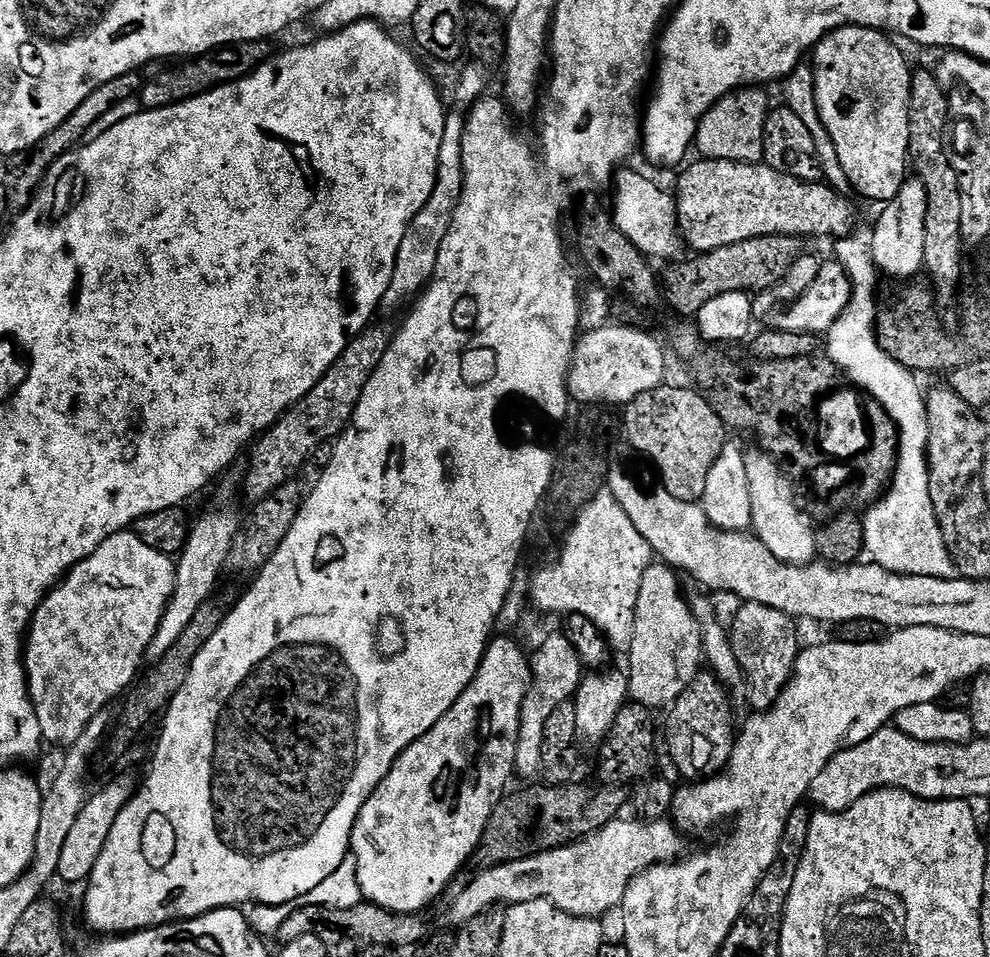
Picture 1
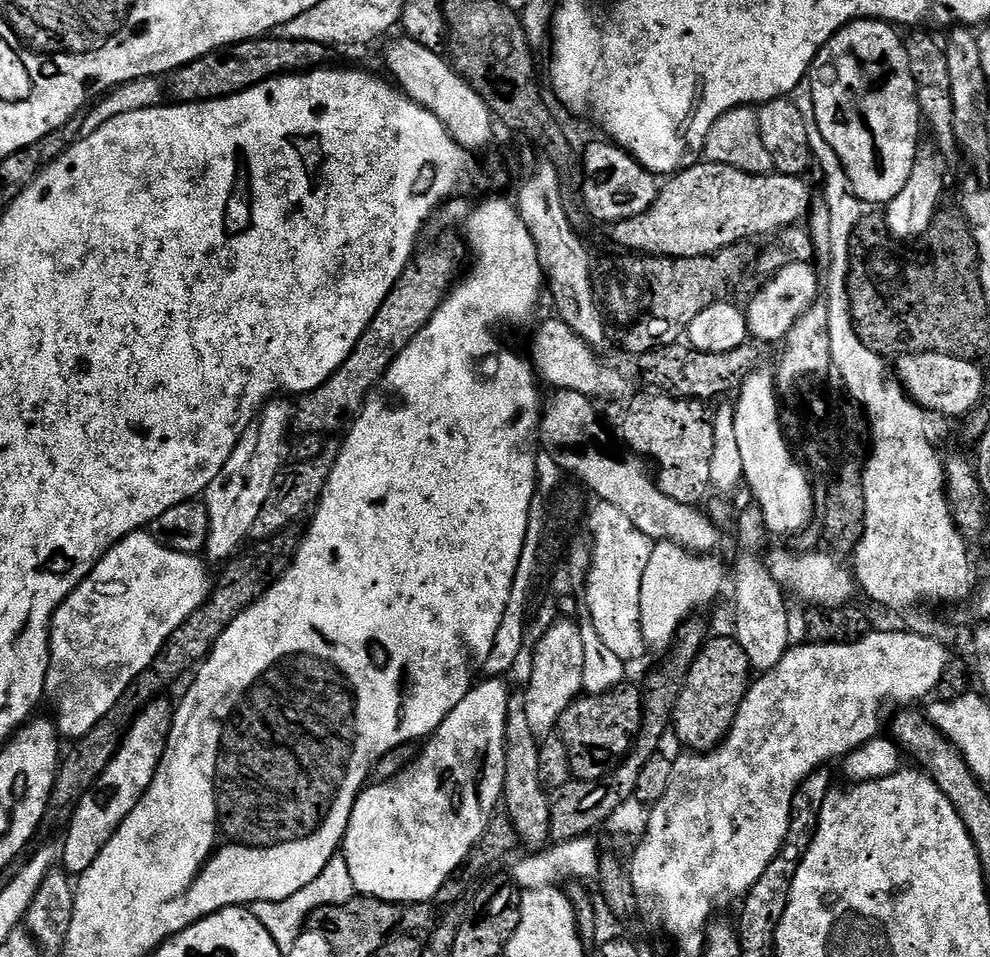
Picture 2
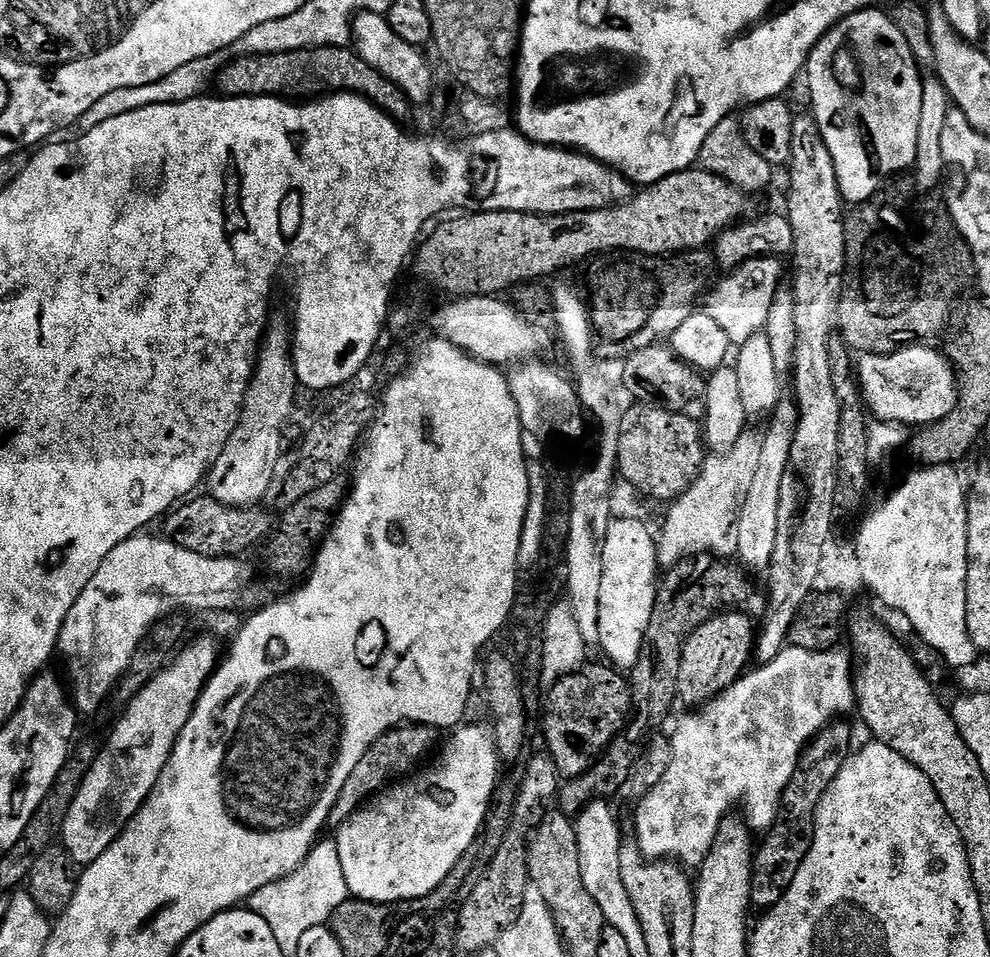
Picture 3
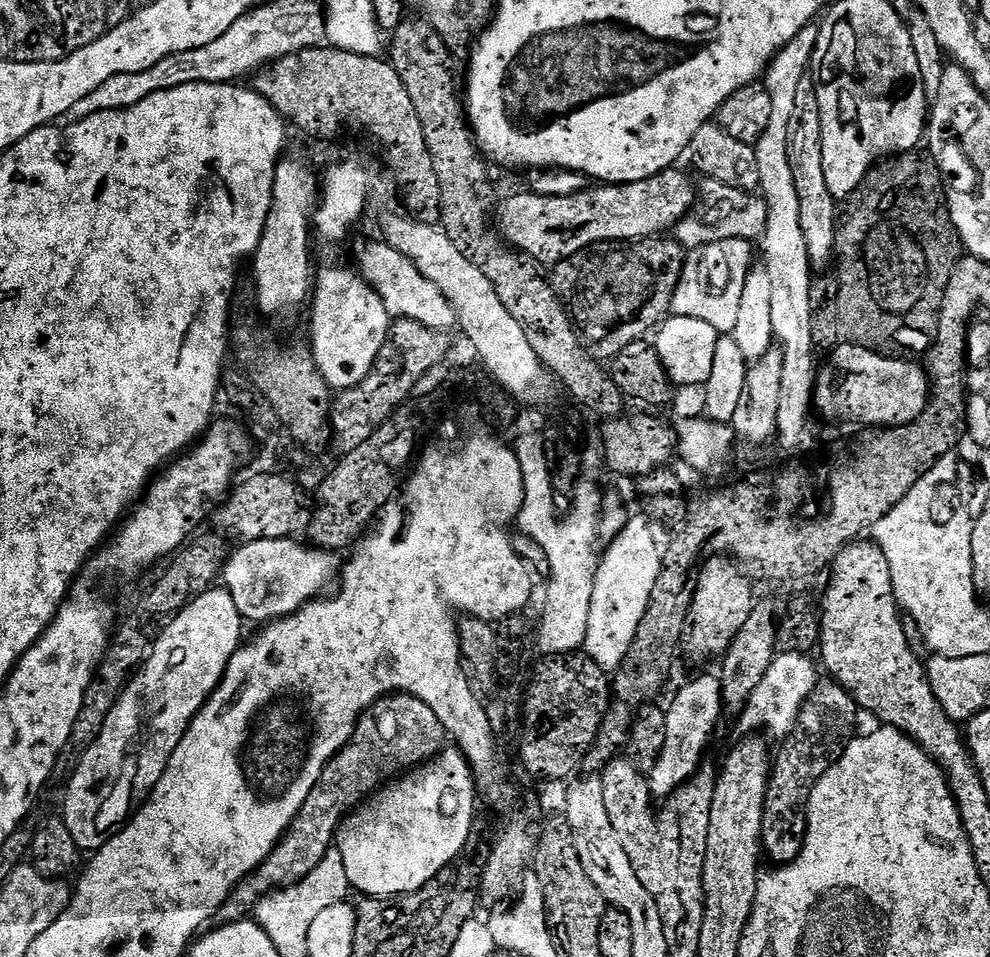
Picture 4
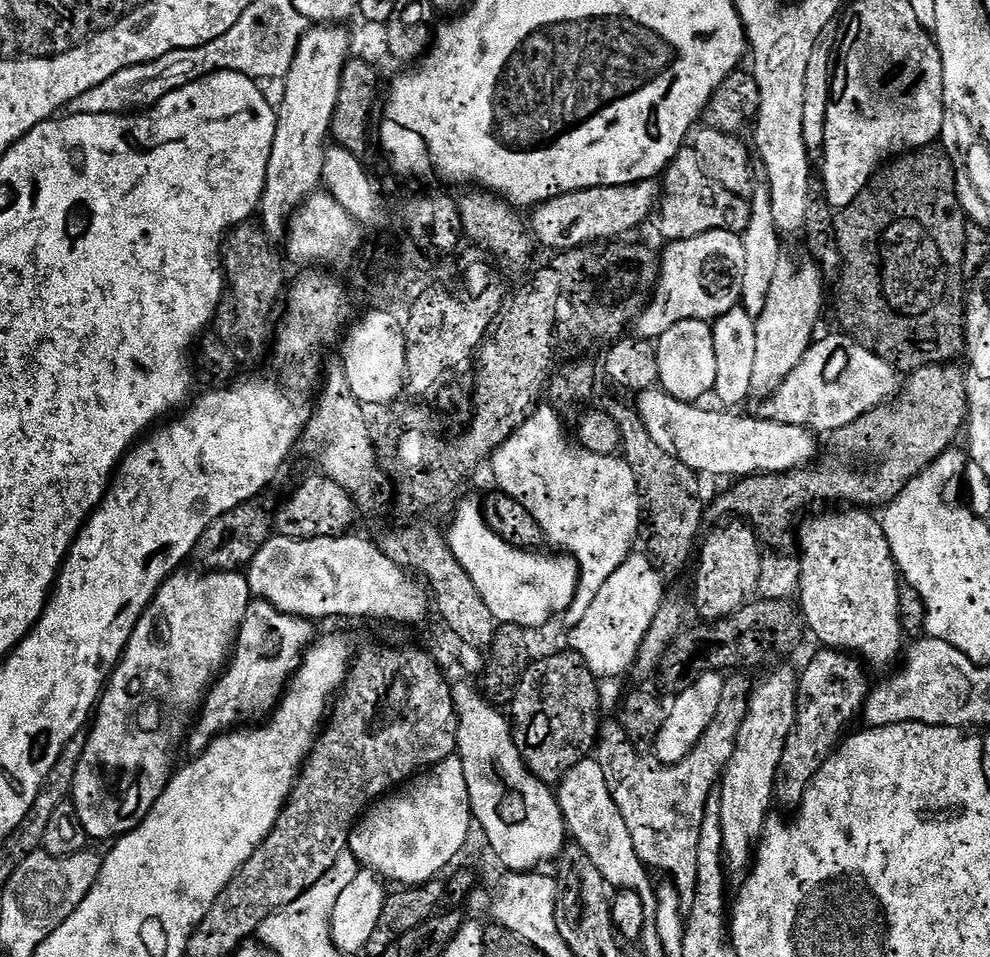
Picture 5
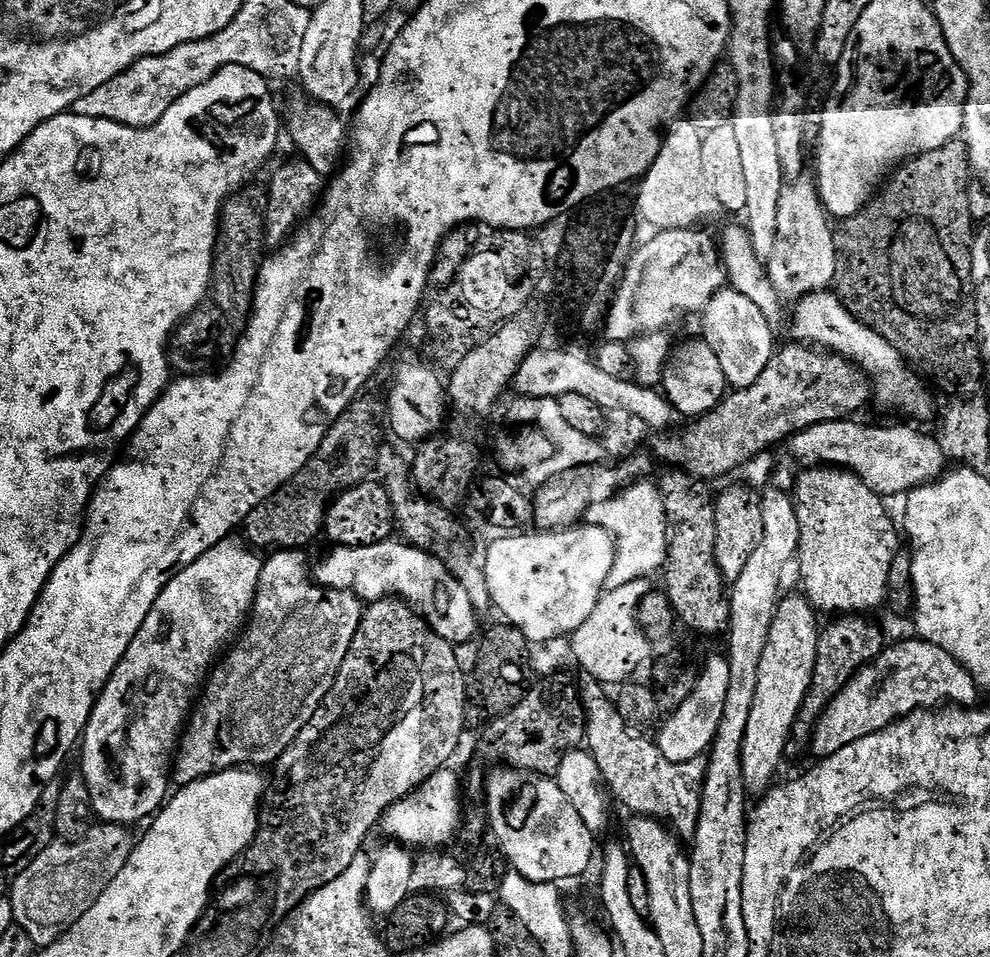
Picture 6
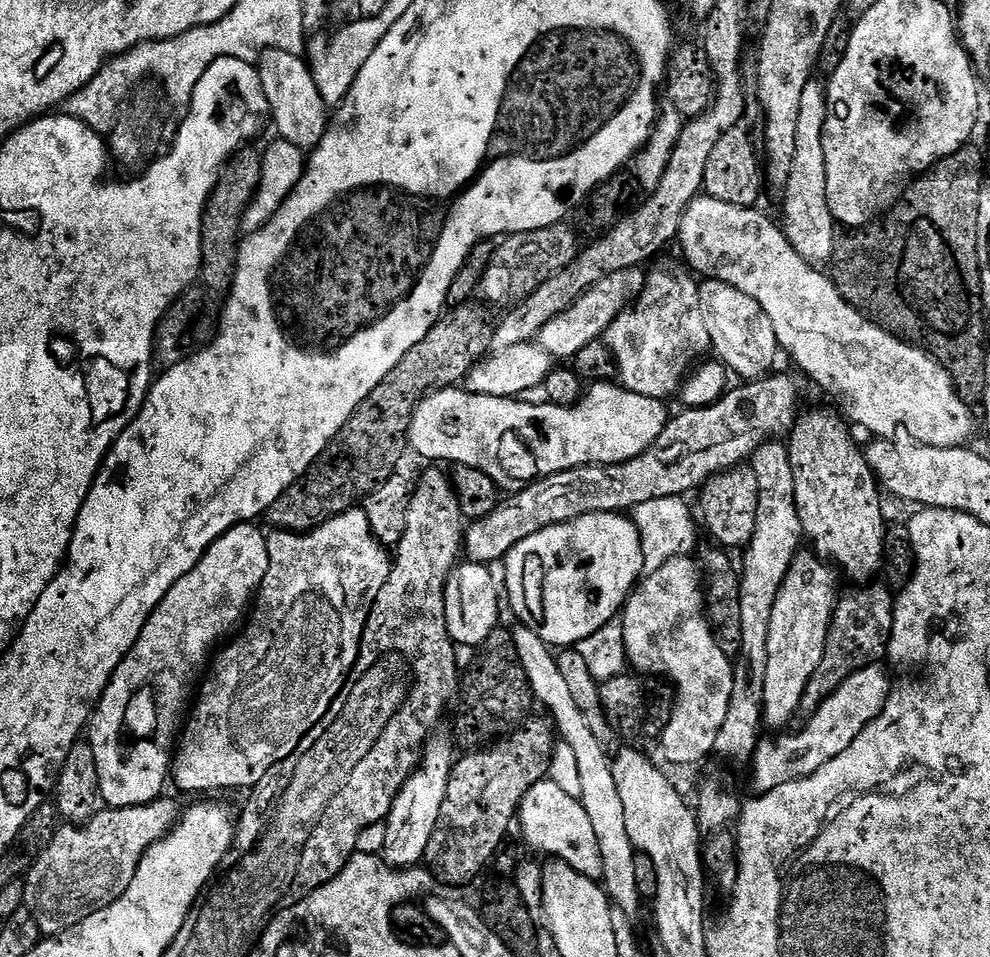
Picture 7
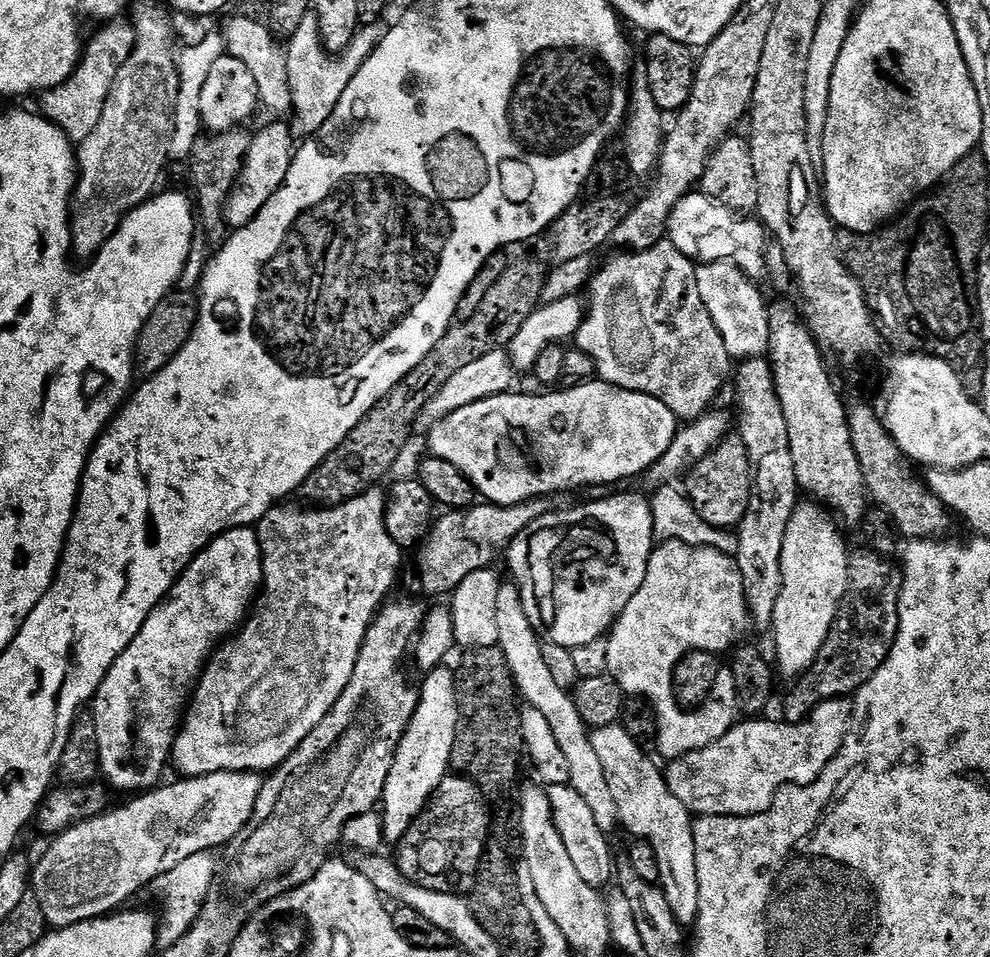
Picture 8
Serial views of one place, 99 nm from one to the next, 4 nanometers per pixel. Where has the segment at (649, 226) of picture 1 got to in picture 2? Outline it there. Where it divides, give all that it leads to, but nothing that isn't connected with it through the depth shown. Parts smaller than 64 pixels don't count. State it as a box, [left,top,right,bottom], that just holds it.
[580,142,658,226]

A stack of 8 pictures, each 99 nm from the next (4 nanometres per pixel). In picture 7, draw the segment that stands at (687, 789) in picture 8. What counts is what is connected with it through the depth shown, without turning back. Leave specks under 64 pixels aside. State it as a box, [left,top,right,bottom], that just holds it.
[750,663,894,794]

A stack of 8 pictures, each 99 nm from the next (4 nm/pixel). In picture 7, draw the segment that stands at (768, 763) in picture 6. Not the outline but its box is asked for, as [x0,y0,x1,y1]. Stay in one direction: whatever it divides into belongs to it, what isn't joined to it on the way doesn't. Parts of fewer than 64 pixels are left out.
[762,551,838,730]

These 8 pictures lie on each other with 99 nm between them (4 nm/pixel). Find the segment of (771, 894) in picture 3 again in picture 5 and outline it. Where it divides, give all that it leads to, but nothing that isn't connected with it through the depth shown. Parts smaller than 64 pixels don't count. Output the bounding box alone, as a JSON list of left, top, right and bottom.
[774,648,870,809]

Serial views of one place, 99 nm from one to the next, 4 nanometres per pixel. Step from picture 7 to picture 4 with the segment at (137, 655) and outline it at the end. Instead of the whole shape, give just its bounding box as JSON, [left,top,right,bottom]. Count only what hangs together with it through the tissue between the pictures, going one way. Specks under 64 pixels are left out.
[62,586,245,853]

